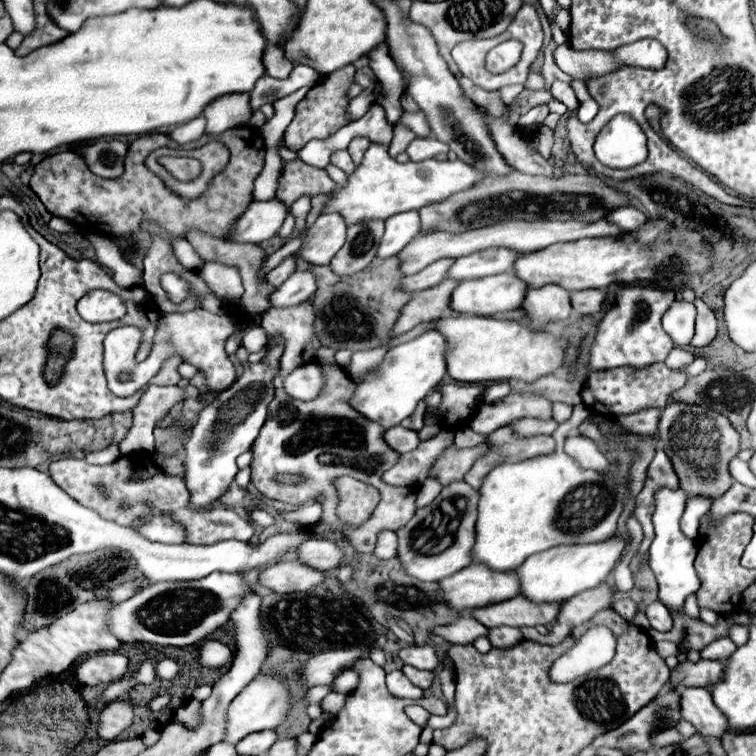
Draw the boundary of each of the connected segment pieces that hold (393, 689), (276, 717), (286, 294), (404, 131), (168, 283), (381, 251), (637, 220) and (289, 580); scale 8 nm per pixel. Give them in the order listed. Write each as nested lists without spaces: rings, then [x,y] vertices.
[[[402,671],[388,673],[386,675],[386,685],[388,685],[390,693],[398,698],[420,699],[424,695],[424,691],[420,687],[412,685]]]
[[[276,673],[258,675],[230,703],[230,707],[226,711],[226,735],[224,735],[224,741],[236,745],[248,733],[264,731],[264,729],[276,729],[284,721],[286,711],[288,711],[288,685],[286,685],[286,679],[276,675]]]
[[[296,271],[272,295],[270,307],[294,307],[316,293],[316,281],[310,271]]]
[[[396,125],[396,127],[394,127],[394,137],[392,137],[392,143],[390,143],[390,155],[396,157],[398,153],[404,153],[406,147],[410,145],[410,141],[412,141],[414,137],[416,137],[416,135],[412,135],[408,127]]]
[[[164,275],[164,287],[170,287],[172,301],[182,301],[188,293],[188,283],[178,275]]]
[[[406,211],[400,215],[392,215],[386,221],[386,231],[376,251],[376,257],[386,259],[394,257],[410,239],[420,233],[420,217],[418,211]]]
[[[634,207],[614,209],[614,211],[608,213],[606,219],[608,219],[610,223],[614,223],[614,225],[626,229],[626,231],[636,231],[636,229],[640,229],[640,227],[648,221],[646,215],[644,215],[642,211],[638,211],[638,209],[634,209]]]
[[[284,561],[274,563],[272,567],[264,567],[258,575],[258,583],[276,593],[292,593],[292,591],[308,591],[310,587],[324,581],[324,573],[308,569],[300,563]]]

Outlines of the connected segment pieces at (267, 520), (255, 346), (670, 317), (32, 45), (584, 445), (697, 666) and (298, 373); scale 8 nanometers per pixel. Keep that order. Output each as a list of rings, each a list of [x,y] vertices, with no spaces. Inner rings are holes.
[[[252,511],[252,513],[248,513],[248,519],[252,519],[252,523],[256,527],[268,527],[274,523],[274,517],[264,513],[264,511]]]
[[[260,325],[252,327],[252,329],[244,335],[244,339],[242,339],[242,347],[244,347],[248,353],[256,353],[256,351],[264,349],[264,347],[266,347],[266,333],[264,333],[264,329],[262,329]]]
[[[674,299],[672,307],[662,317],[664,331],[672,337],[676,345],[690,345],[694,335],[694,319],[696,319],[696,307],[690,301]]]
[[[48,17],[48,23],[36,23],[36,29],[34,29],[28,37],[24,37],[24,41],[22,41],[22,45],[16,49],[16,53],[18,53],[18,55],[26,55],[26,53],[30,53],[30,51],[34,51],[34,49],[38,49],[38,47],[42,47],[42,45],[56,43],[56,41],[64,39],[66,35],[68,35],[68,31],[56,27],[56,25],[50,21],[50,17]]]
[[[570,435],[566,439],[564,451],[568,455],[572,455],[572,459],[576,459],[576,463],[580,463],[580,467],[592,469],[592,471],[600,471],[600,475],[608,475],[608,461],[606,461],[606,457],[600,453],[598,445],[594,441],[590,441],[588,437]]]
[[[700,659],[698,663],[684,661],[678,663],[676,669],[672,669],[666,689],[678,691],[680,687],[708,687],[716,683],[716,679],[720,679],[722,671],[724,671],[722,661],[704,661],[704,659]]]
[[[308,363],[304,367],[296,367],[296,371],[292,371],[286,379],[284,379],[284,389],[288,391],[290,397],[296,399],[314,399],[318,395],[318,391],[324,385],[324,377],[318,369],[318,365]]]

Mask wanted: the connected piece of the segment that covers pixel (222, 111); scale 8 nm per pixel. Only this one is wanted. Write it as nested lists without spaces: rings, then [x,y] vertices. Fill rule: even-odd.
[[[240,93],[240,95],[224,95],[220,99],[214,99],[206,109],[206,133],[208,135],[218,135],[226,129],[232,127],[242,127],[248,123],[252,109],[250,109],[250,95]]]

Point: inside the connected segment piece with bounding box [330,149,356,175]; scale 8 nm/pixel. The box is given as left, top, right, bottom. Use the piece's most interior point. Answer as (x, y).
(341, 159)

